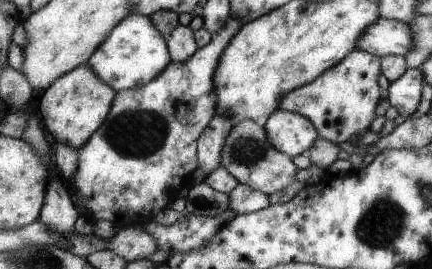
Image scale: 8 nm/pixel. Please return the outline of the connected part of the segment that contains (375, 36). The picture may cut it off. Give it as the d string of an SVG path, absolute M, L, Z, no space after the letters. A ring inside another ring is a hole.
M381 17L366 30L356 50L366 51L377 57L404 56L412 50L413 40L412 28L408 23Z

